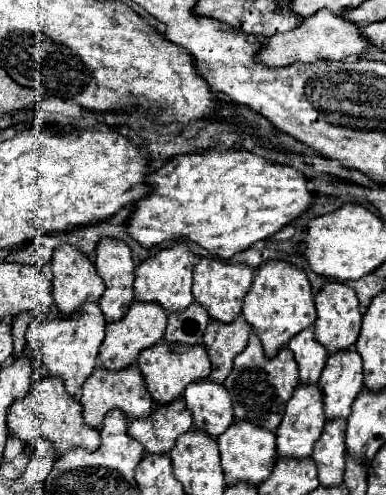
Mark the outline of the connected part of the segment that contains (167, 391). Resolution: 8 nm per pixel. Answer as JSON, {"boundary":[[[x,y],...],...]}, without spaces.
{"boundary":[[[167,341],[155,343],[155,347],[143,351],[137,359],[137,365],[145,377],[145,385],[157,403],[171,403],[181,397],[185,387],[197,379],[205,379],[211,373],[211,361],[207,359],[207,351],[203,351],[201,343],[195,347],[175,347]]]}

